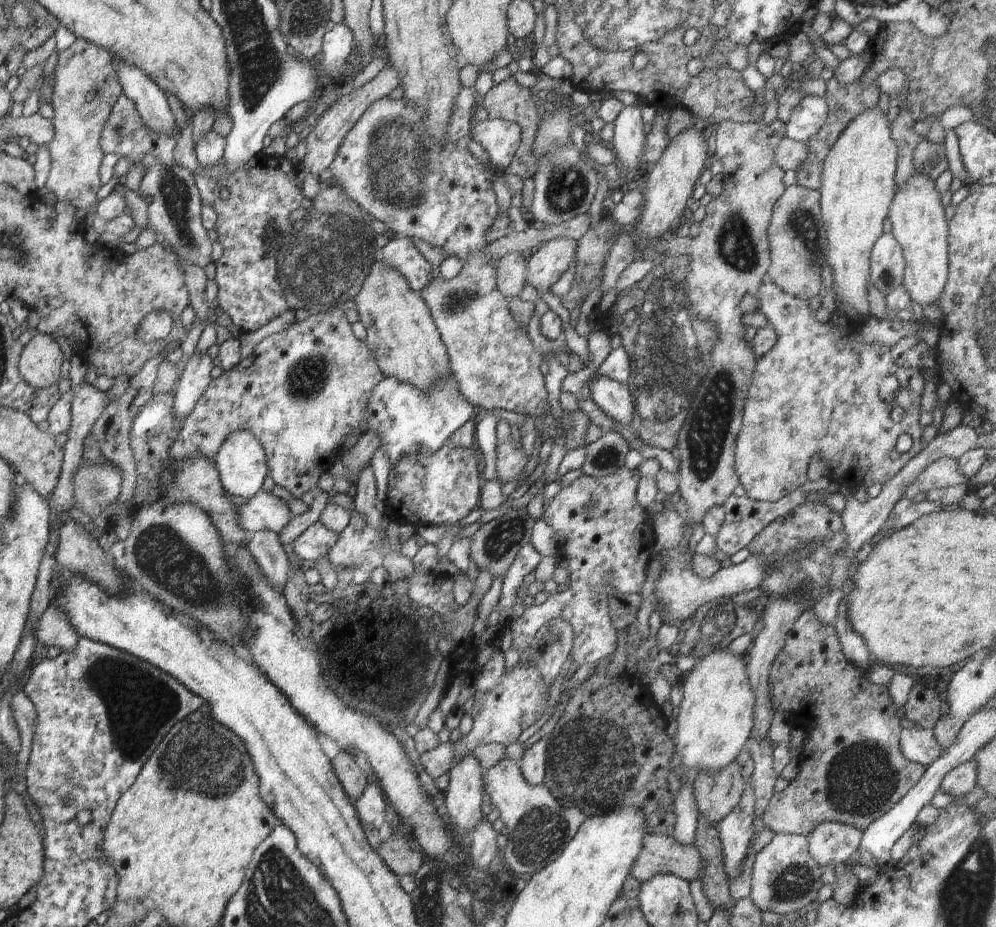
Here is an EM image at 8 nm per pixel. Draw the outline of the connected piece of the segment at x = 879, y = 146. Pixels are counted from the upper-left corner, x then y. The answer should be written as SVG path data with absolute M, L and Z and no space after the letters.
M876 105L856 115L855 119L846 125L840 136L837 136L836 142L823 162L819 203L825 224L823 232L827 235L827 256L824 262L833 270L836 300L846 301L856 310L856 315L860 315L862 318L869 316L870 312L866 287L870 283L871 248L876 239L884 233L882 231L884 220L888 216L897 187L895 181L896 159L897 146L891 137L891 126L888 123L886 113Z

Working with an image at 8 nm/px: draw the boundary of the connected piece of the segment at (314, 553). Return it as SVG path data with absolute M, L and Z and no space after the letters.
M318 520L294 541L294 550L300 557L317 562L321 556L329 554L338 537L338 533L328 530Z

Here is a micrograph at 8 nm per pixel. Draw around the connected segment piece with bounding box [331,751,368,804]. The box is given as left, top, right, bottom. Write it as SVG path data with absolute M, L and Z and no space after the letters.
M340 751L331 760L331 763L344 792L350 798L352 804L356 804L368 786L367 775L360 769L360 766L354 761L354 757L350 753Z

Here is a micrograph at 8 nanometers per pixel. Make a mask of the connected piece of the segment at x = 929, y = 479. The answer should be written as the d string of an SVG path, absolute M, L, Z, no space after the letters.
M944 457L934 461L931 465L921 468L920 474L905 492L904 497L912 500L919 492L927 494L928 491L942 487L955 487L958 485L971 486L972 480L960 475L957 459Z

